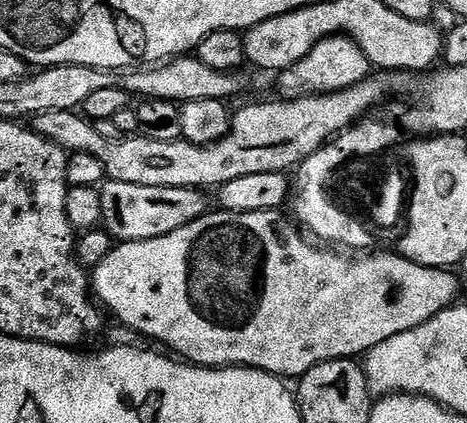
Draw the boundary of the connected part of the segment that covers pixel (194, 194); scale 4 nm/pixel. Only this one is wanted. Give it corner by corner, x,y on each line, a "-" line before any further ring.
106,179
100,185
101,223
100,227
113,237
114,241
150,240
163,238
179,226
187,226
204,216
207,205
196,188
176,188
175,186
135,186
131,182

